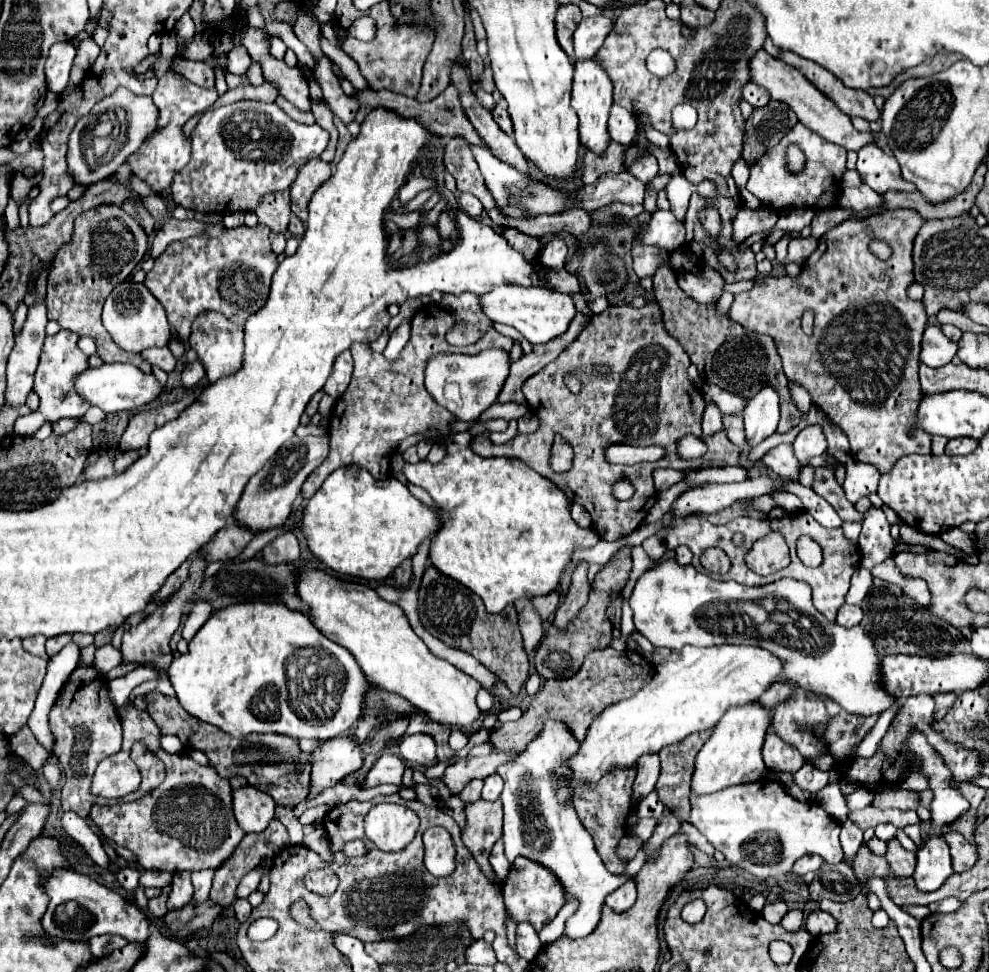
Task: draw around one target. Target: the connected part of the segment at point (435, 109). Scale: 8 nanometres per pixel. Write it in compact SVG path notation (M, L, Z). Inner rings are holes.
M447 86L447 90L443 90L443 94L439 94L437 98L433 98L431 102L417 102L415 98L407 98L403 94L393 94L389 90L379 90L379 92L373 92L373 90L357 90L355 96L353 96L357 102L359 102L359 110L357 110L357 116L355 116L355 122L363 122L363 118L377 106L383 106L383 108L389 108L389 110L395 110L397 114L401 116L407 116L407 118L417 118L425 128L429 128L433 134L439 134L439 136L463 136L467 142L475 144L475 146L483 146L487 148L487 144L479 138L479 134L475 134L475 128L471 128L471 122L467 120L465 116L465 110L461 108L461 102L457 98L457 90L453 90L453 86Z

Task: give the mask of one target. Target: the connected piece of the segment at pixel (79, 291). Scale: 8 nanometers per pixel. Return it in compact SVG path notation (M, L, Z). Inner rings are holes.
M95 206L95 210L85 210L75 218L73 242L65 244L53 262L45 296L49 320L57 320L61 328L79 336L91 336L103 362L127 362L145 370L145 374L151 372L151 366L139 354L115 346L101 322L101 310L107 294L133 272L133 268L143 260L147 248L149 242L145 230L121 206Z

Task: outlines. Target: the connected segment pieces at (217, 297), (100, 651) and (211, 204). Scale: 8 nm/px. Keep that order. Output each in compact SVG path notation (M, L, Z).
M239 226L219 238L203 234L169 244L165 252L155 258L155 266L147 272L143 284L163 304L169 324L177 330L181 342L187 342L193 320L203 312L221 312L237 326L243 326L247 318L267 302L271 276L277 270L275 258L281 263L285 255L277 257L271 250L267 226Z
M111 644L98 648L94 655L93 665L97 671L104 675L121 662L121 652Z
M243 100L221 108L211 108L201 116L199 124L191 134L193 144L191 160L173 178L171 184L173 200L183 208L201 214L225 216L231 212L253 212L255 206L259 206L259 200L263 200L263 196L289 190L291 182L297 176L299 166L303 166L311 158L317 158L325 150L327 142L329 142L327 130L323 130L317 124L307 126L291 120L277 104Z

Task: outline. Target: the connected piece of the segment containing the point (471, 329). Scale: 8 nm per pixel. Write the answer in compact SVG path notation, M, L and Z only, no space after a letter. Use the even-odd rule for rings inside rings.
M459 294L443 296L441 306L457 318L457 326L447 334L447 342L455 346L465 346L477 342L477 338L491 328L491 320L481 312L477 294Z

